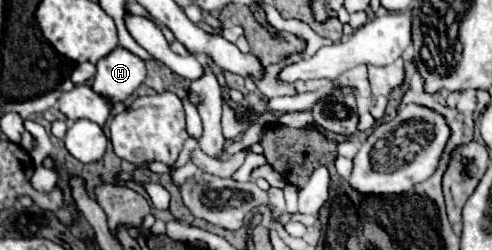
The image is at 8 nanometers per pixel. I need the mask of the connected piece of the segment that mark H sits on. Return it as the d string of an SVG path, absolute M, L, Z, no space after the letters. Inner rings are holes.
M124 47L114 49L96 63L92 89L110 97L114 103L130 97L146 79L146 63Z

